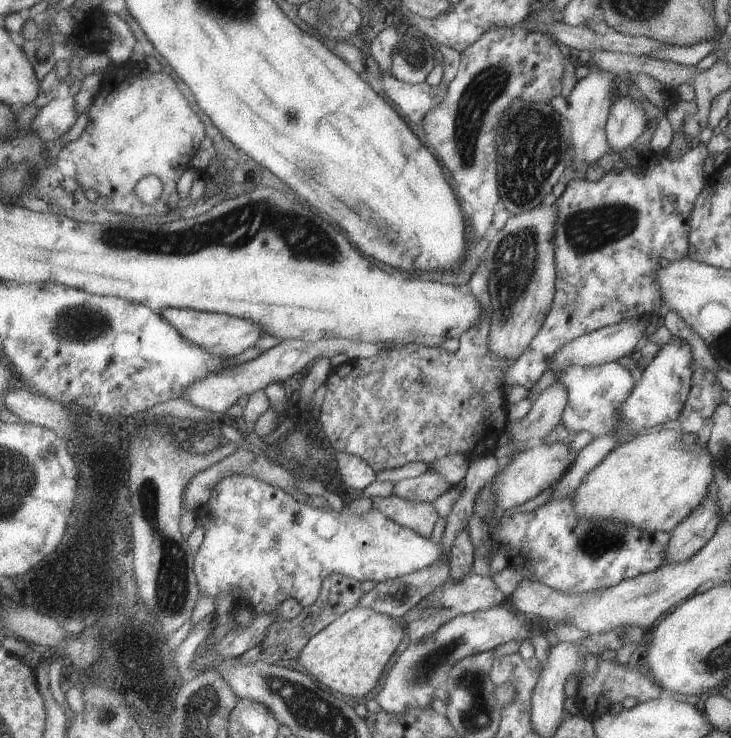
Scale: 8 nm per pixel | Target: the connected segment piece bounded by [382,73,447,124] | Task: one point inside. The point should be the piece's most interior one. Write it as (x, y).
(415, 101)

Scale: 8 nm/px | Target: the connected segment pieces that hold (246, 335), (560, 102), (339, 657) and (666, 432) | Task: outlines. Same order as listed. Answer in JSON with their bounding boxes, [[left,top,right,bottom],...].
[[162,307,265,357],[550,70,620,170],[300,607,404,698],[573,425,713,533]]

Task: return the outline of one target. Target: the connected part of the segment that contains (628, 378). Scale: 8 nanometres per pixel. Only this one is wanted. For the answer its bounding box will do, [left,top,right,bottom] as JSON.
[558,361,635,438]

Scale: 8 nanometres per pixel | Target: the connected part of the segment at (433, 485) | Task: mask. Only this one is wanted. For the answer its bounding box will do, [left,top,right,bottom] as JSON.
[394,471,454,503]

